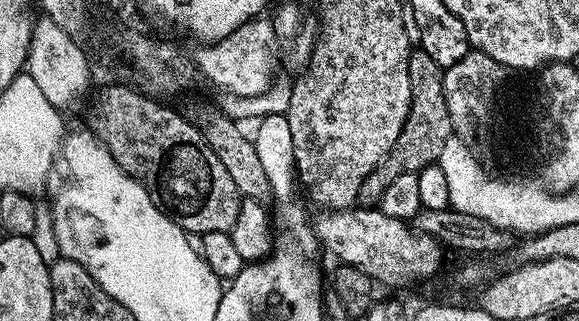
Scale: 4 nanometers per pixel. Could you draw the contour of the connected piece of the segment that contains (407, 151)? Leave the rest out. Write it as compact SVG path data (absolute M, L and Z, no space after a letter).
M416 46L408 54L408 73L410 74L410 110L406 122L402 126L402 134L398 134L398 142L392 149L366 174L366 182L362 182L362 190L358 190L358 201L364 206L379 205L383 191L390 186L394 178L403 172L417 172L428 164L435 164L442 154L442 146L454 135L450 110L444 97L444 69L426 54L426 50Z

